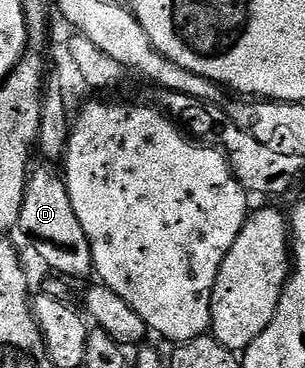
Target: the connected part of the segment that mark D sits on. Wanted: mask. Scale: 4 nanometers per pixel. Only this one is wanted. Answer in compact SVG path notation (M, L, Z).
M37 167L30 171L17 228L25 231L31 239L42 240L53 247L42 250L41 260L59 275L85 276L93 272L91 242L87 242L87 234L83 234L83 226L79 226L79 218L75 218L75 206L71 206L64 179L58 173L56 176L49 168Z

